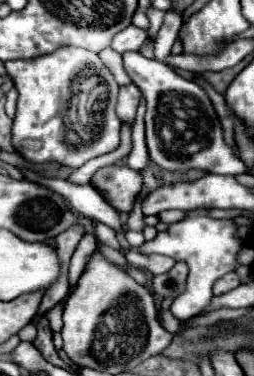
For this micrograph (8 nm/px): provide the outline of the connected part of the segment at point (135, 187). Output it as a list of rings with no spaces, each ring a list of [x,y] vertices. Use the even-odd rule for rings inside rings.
[[[110,165],[102,167],[94,173],[90,181],[98,193],[104,197],[108,205],[112,205],[118,213],[128,213],[136,195],[140,193],[140,175],[126,165]]]

